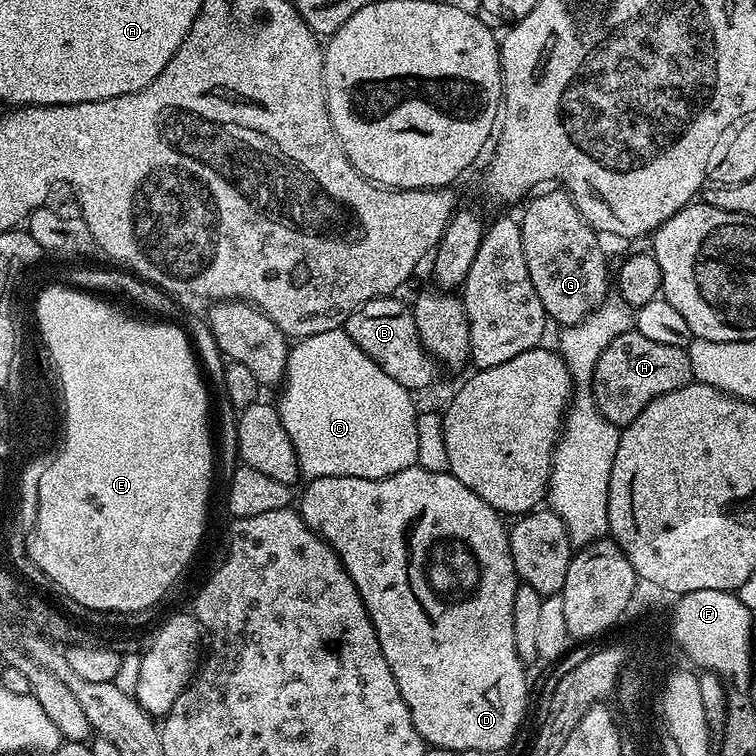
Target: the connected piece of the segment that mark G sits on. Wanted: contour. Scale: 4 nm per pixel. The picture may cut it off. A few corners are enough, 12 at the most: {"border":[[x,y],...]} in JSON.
{"border":[[567,192],[519,217],[549,321],[581,324],[609,299],[601,237]]}

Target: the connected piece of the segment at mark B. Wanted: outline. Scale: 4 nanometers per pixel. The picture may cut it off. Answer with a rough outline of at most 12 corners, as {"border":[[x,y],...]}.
{"border":[[368,300],[342,331],[403,388],[428,388],[437,361],[411,307]]}

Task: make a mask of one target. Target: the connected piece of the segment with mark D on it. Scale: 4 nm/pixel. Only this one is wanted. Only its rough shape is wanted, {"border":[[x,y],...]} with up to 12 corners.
{"border":[[451,472],[308,480],[425,745],[528,712],[505,517]]}

